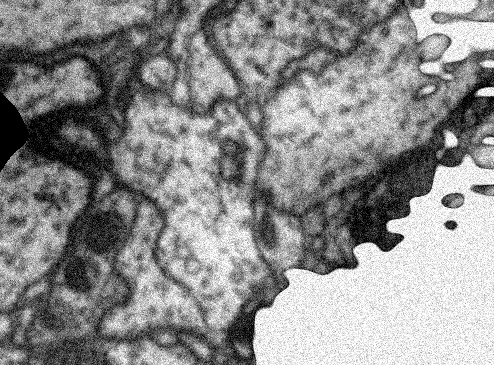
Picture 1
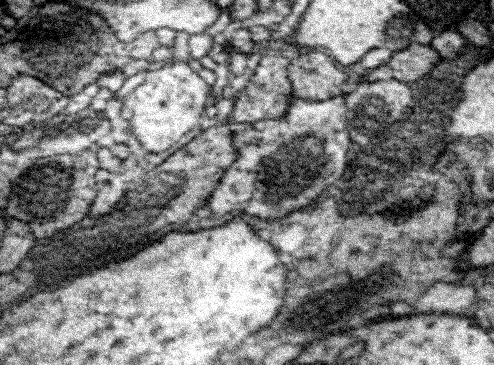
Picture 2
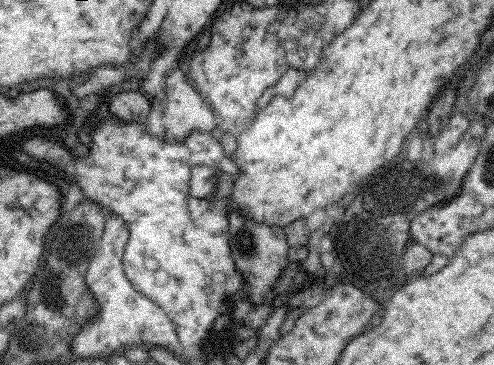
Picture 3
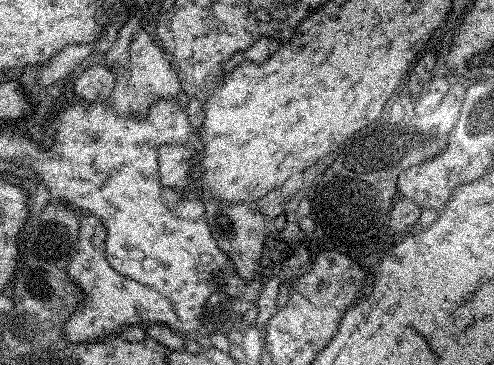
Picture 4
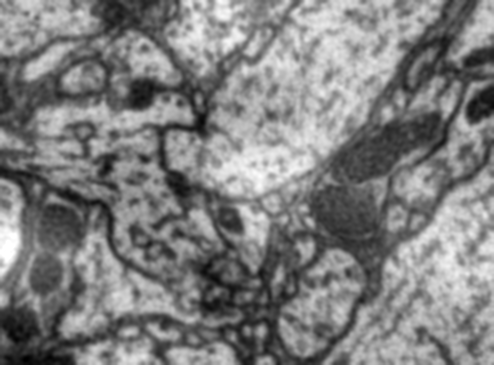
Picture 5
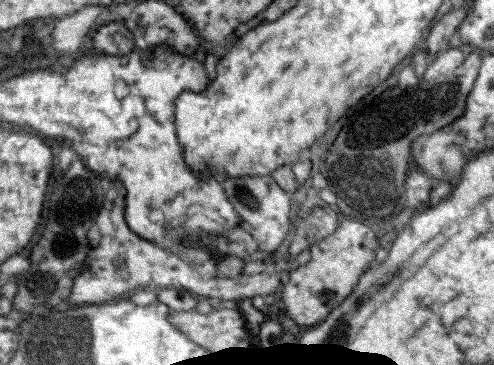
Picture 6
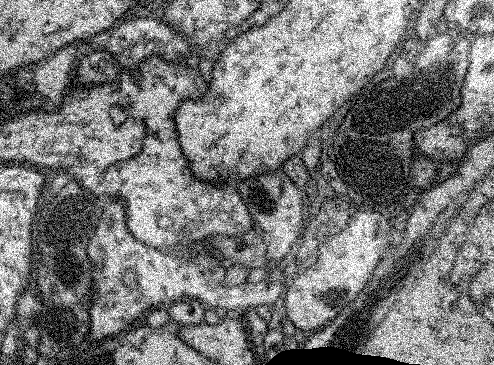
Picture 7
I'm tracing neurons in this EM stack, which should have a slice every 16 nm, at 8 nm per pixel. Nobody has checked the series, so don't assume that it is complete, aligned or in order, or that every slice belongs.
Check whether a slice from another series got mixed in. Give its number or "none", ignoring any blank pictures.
2

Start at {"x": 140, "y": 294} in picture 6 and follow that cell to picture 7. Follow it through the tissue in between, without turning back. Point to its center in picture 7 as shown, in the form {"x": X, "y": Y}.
{"x": 157, "y": 318}

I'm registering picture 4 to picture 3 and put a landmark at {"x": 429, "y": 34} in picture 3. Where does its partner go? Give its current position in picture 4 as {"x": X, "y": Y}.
{"x": 402, "y": 4}

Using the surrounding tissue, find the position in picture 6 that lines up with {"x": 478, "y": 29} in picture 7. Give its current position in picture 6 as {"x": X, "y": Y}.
{"x": 490, "y": 48}

